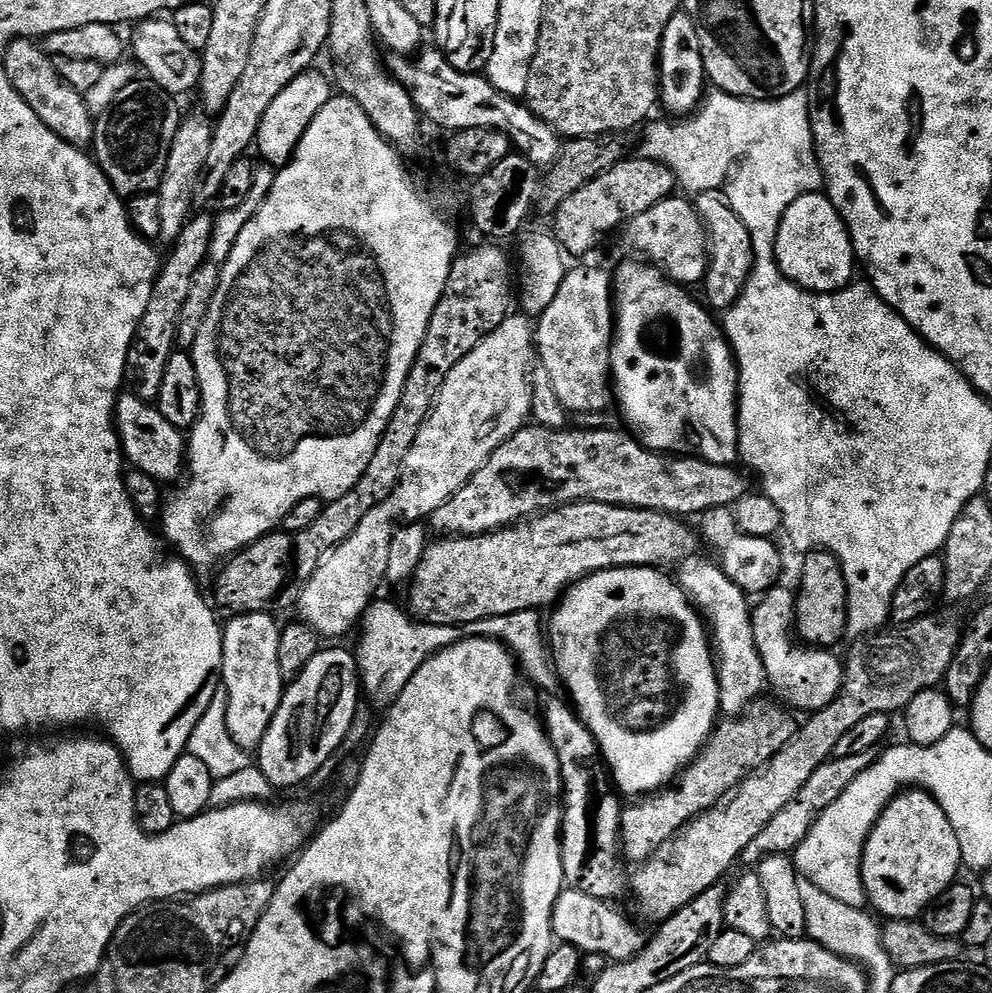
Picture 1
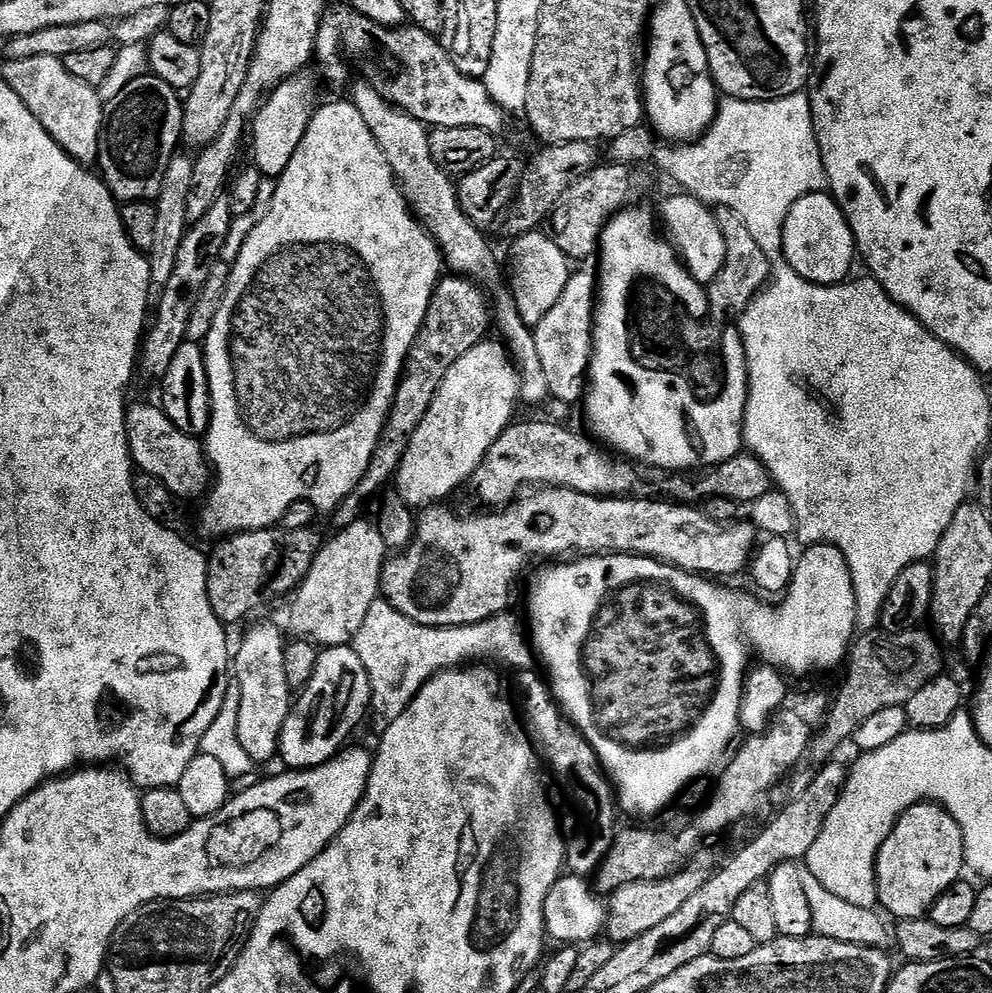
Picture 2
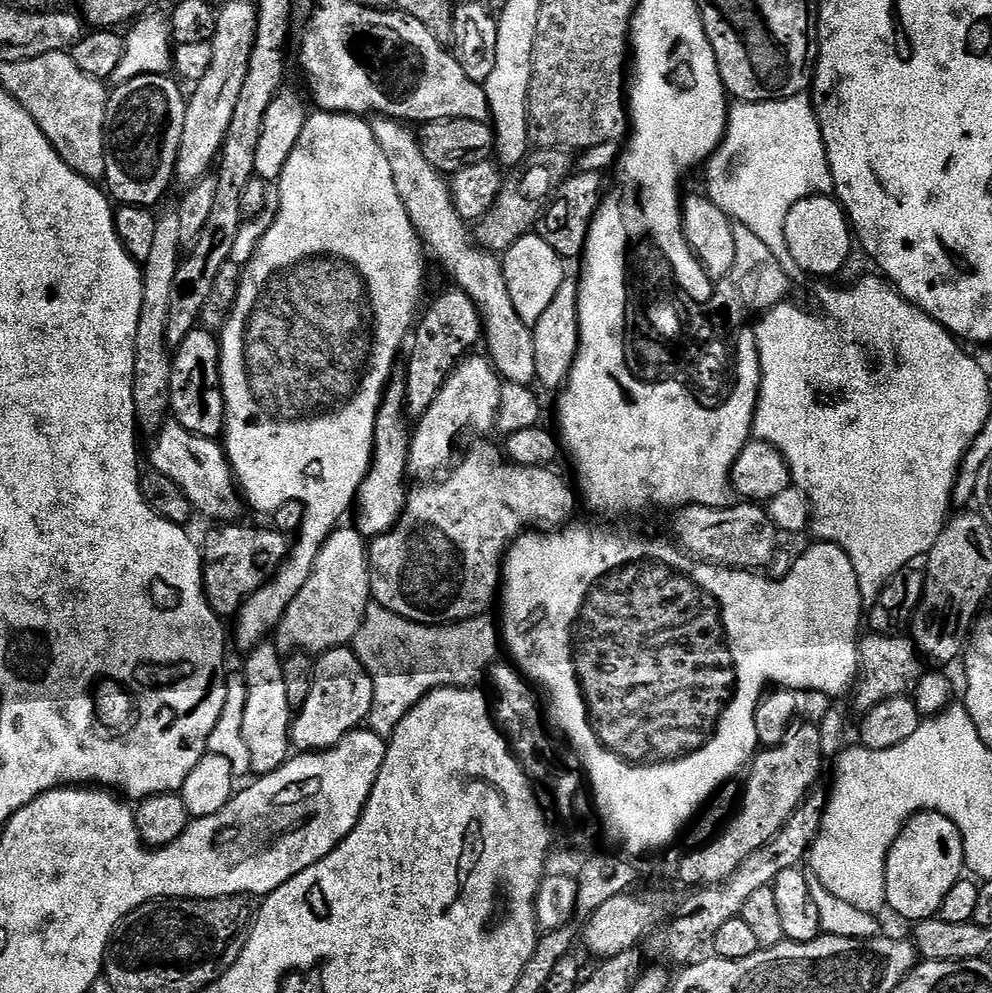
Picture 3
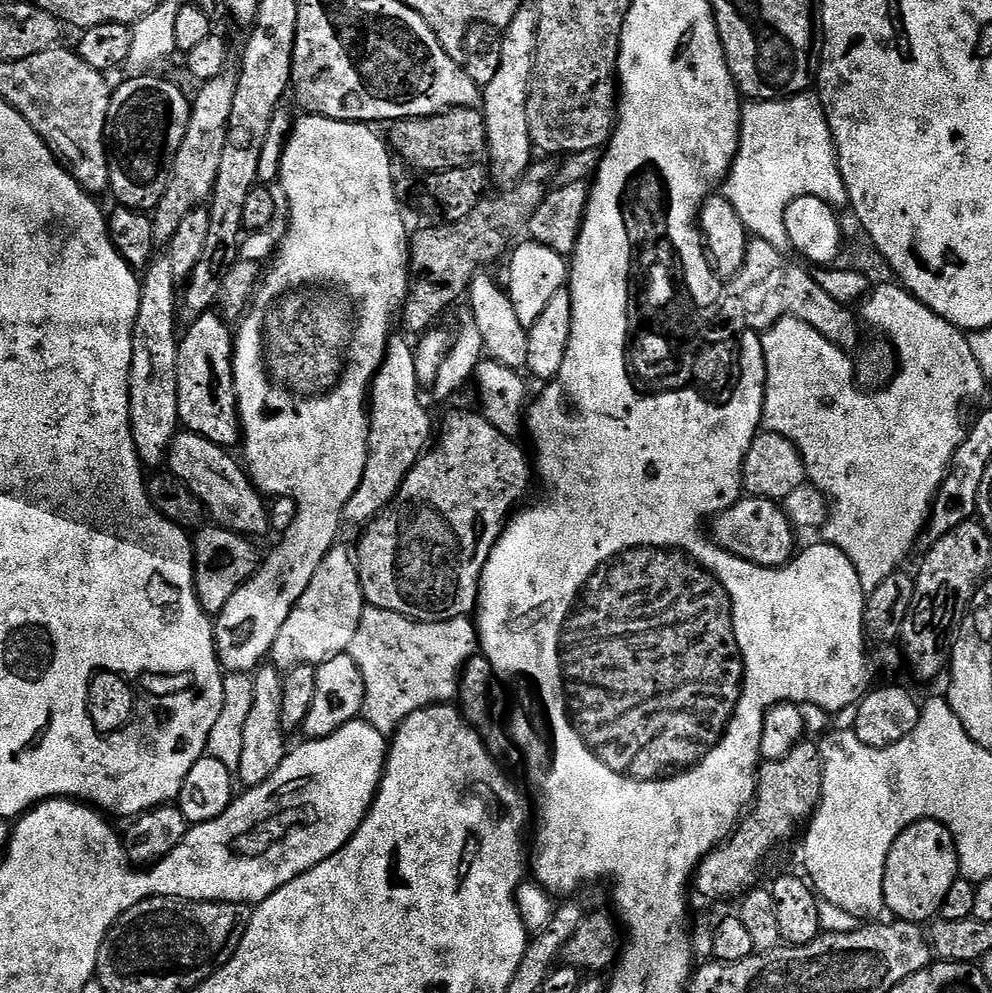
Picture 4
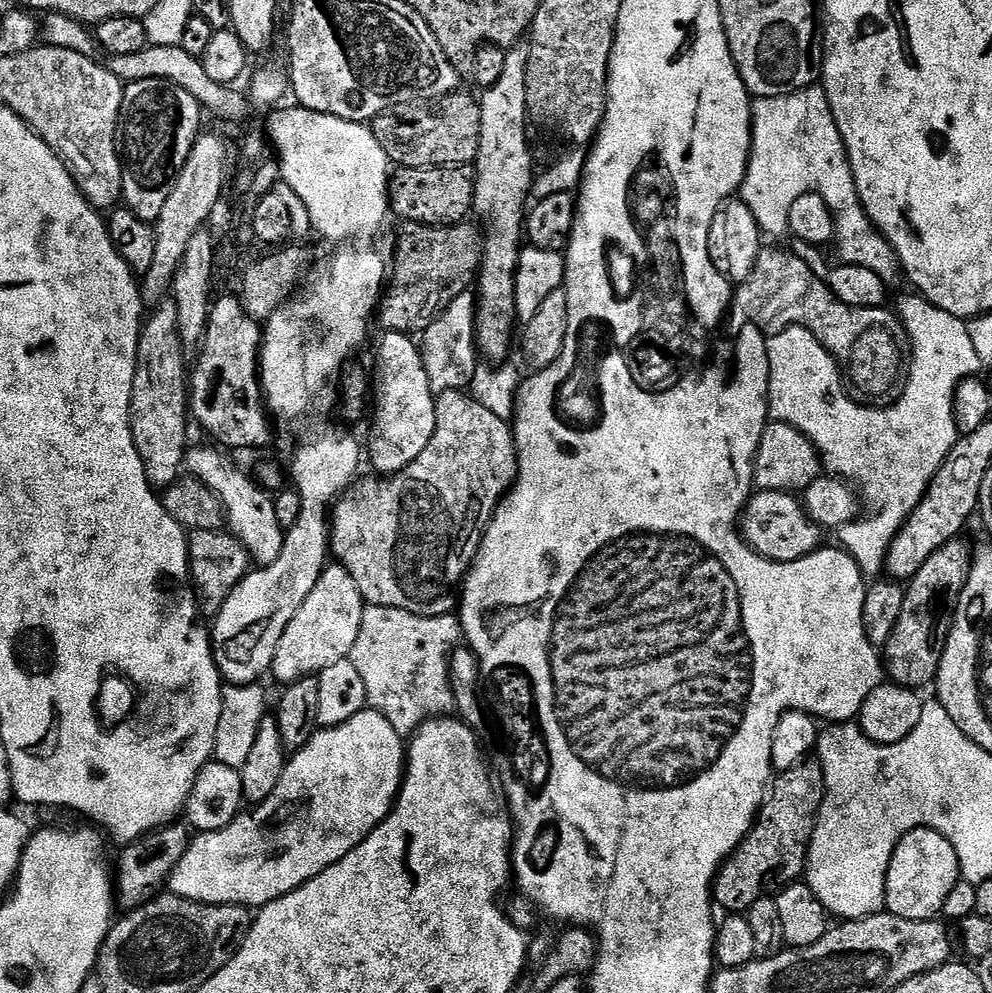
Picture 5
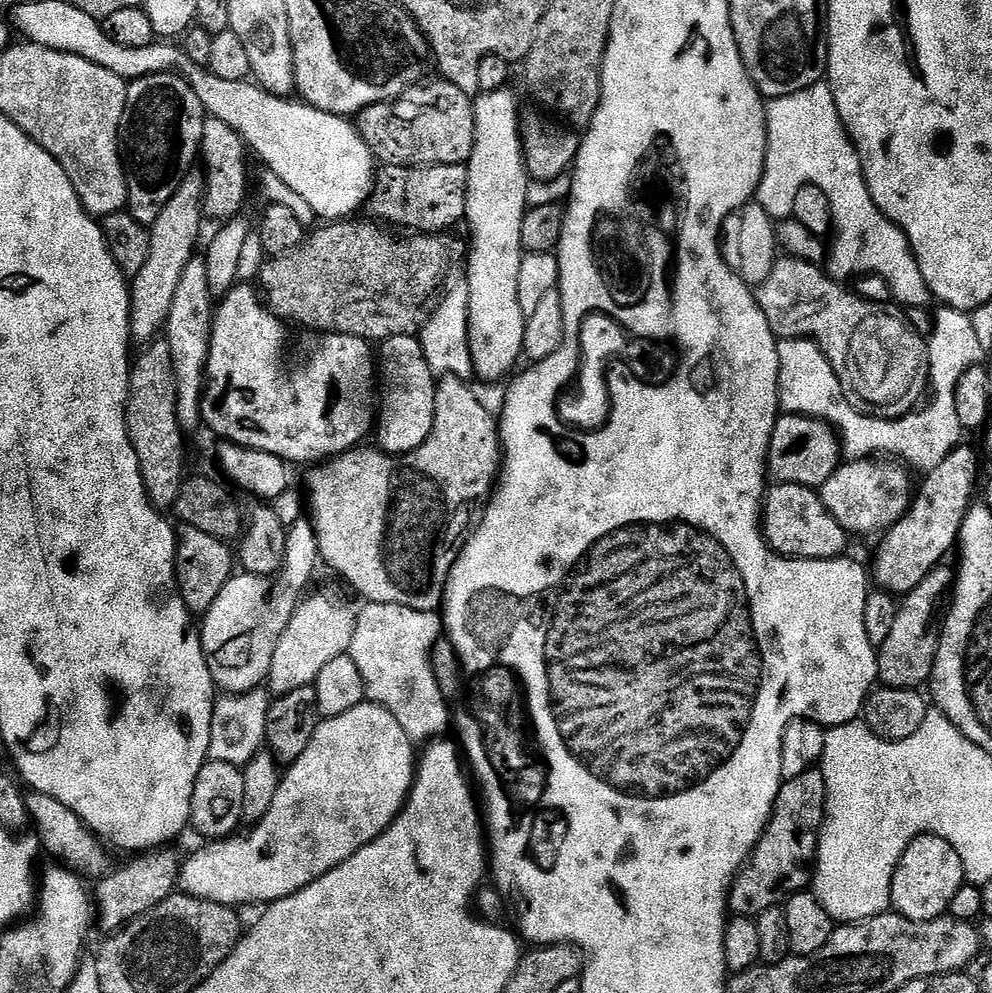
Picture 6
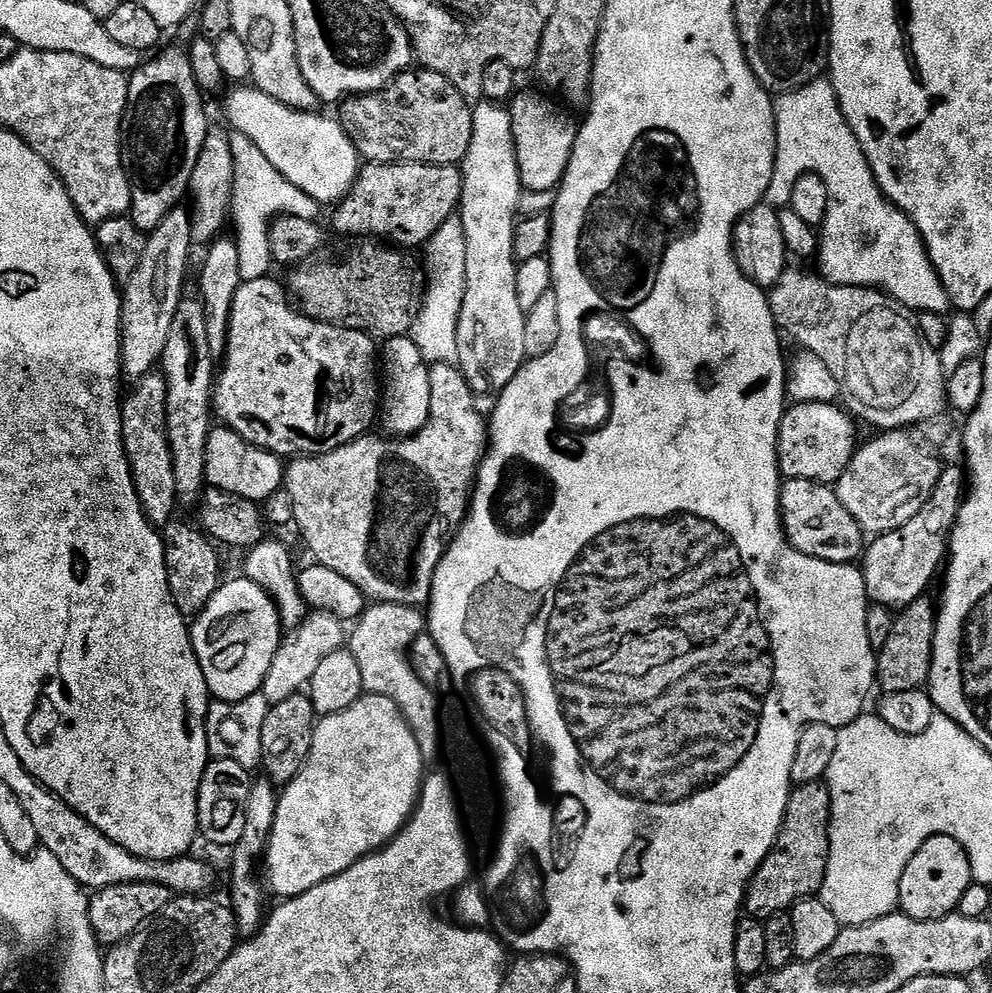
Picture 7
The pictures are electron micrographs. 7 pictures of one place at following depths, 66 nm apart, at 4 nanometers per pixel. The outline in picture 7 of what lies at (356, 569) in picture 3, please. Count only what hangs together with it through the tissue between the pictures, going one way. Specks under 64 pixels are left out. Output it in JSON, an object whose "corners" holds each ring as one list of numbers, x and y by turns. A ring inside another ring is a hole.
{"corners":[[309,611,307,618,281,639,278,650,274,654,274,662,270,662,270,670,266,670,262,691,268,705,301,695,314,678,314,670,318,670,318,662,323,662,328,655,341,651,345,644,345,621,335,616,333,612]]}

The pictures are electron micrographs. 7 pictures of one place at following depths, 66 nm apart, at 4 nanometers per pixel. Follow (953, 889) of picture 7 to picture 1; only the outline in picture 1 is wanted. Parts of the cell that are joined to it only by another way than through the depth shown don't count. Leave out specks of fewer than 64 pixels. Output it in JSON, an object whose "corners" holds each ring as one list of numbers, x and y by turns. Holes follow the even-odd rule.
{"corners":[[905,790,893,796,864,843,860,877,868,904,888,920,916,920,942,890,957,883,959,872,958,834,936,799,923,790]]}

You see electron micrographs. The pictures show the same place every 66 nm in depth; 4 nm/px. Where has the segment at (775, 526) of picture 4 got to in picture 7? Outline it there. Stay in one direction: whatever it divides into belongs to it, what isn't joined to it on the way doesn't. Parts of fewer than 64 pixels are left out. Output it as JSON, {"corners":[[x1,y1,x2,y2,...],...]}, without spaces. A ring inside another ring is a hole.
{"corners":[[785,479,780,486,780,520,784,523,784,535,802,554,825,560,831,564,851,564,861,559,866,547,866,533,854,522,850,510,838,502,835,487,813,480]]}

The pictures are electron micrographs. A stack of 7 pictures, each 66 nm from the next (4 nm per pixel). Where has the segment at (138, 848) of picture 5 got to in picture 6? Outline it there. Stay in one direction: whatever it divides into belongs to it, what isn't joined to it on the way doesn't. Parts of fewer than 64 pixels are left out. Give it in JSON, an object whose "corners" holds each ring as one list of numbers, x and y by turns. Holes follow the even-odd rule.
{"corners":[[165,846,154,848,150,852,141,852,128,858,125,864,120,864,111,869,108,875,99,877,97,888,94,888,94,908,98,913,98,928,104,934,115,934,129,924,132,920,138,919,142,914,154,910,158,902,162,902,166,897,173,895,177,891,180,883,180,869,182,867,182,856,175,852,175,847]]}

